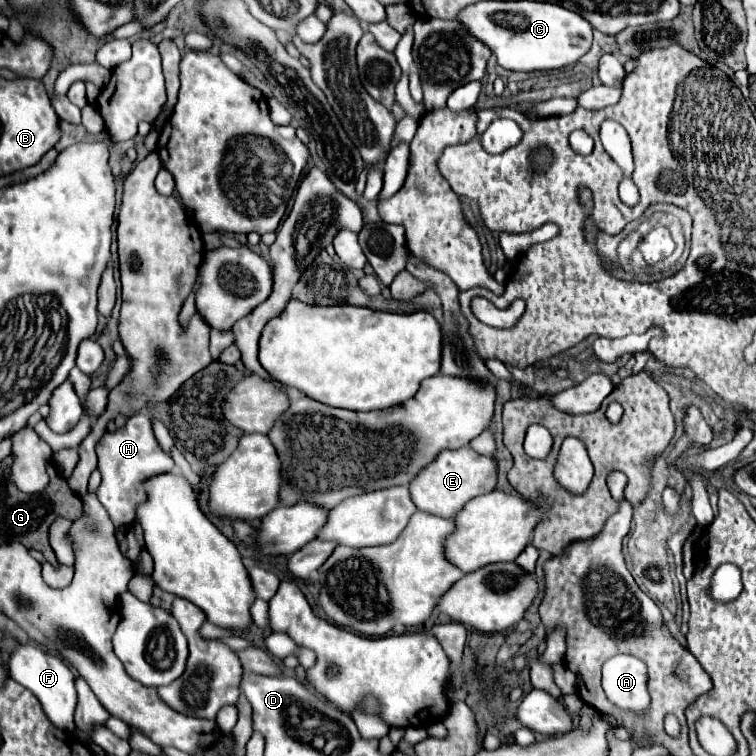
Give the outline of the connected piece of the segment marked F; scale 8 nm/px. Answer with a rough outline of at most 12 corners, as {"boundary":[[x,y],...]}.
{"boundary":[[19,643],[9,675],[55,727],[75,729],[75,677],[57,655]]}

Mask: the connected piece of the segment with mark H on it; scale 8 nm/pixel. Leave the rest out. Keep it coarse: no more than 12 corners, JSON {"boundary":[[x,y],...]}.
{"boundary":[[149,409],[97,445],[97,497],[115,527],[135,523],[139,487],[175,471]]}

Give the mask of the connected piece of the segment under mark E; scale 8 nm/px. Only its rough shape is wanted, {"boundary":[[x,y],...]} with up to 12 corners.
{"boundary":[[471,447],[441,451],[409,489],[449,519],[493,491],[497,463]]}

